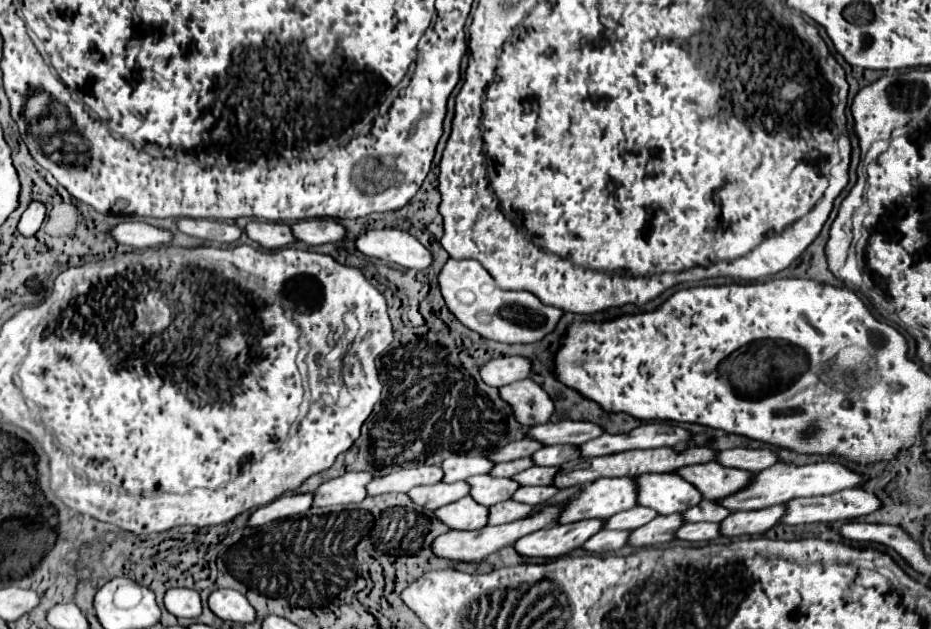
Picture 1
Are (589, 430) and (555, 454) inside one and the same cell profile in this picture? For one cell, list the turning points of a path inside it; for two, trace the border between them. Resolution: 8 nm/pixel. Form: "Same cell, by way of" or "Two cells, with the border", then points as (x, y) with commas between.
Two cells, with the border (544, 446), (558, 444), (571, 444), (580, 446)

